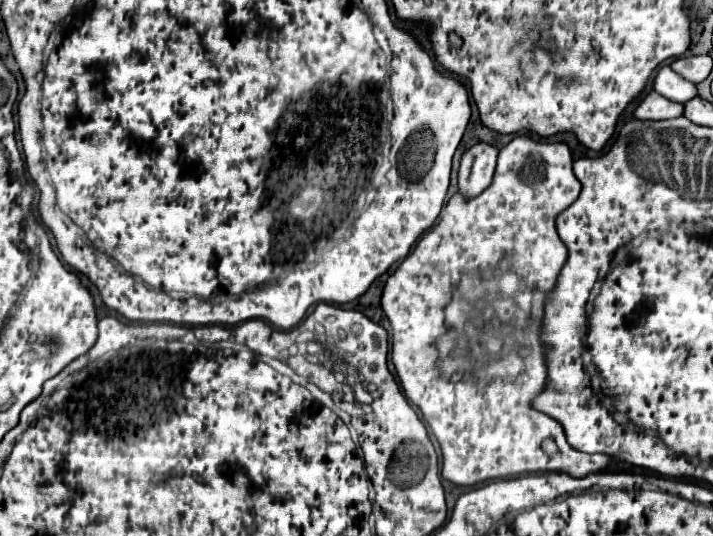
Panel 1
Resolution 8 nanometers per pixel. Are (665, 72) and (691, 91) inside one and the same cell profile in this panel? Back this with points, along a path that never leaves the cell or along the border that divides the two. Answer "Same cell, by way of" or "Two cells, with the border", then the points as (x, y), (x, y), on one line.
Same cell, by way of (677, 86)

